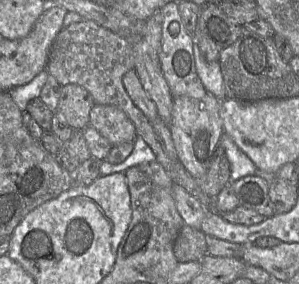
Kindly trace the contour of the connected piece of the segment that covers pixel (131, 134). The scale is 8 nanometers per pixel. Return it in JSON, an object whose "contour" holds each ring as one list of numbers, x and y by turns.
{"contour":[[95,104,90,112,89,125,112,146,133,142,138,137,136,128,128,116,112,105]]}

